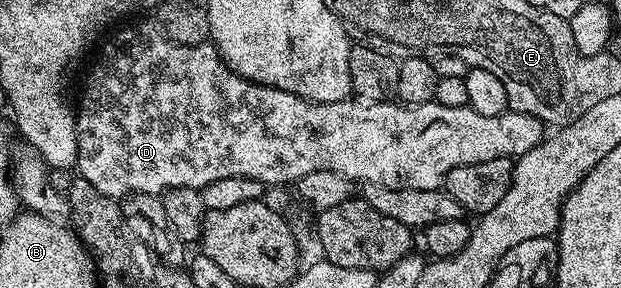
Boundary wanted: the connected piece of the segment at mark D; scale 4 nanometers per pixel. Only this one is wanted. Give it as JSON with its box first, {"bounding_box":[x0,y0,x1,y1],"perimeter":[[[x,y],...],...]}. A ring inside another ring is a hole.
{"bounding_box":[75,26,547,201],"perimeter":[[[156,26],[153,27],[129,27],[126,31],[119,32],[114,39],[106,41],[101,56],[94,61],[93,68],[90,69],[89,76],[85,79],[85,92],[81,95],[81,104],[76,104],[75,107],[77,120],[76,174],[80,178],[86,179],[91,185],[95,185],[95,189],[99,189],[99,193],[103,193],[109,199],[121,201],[127,195],[164,196],[165,192],[171,189],[183,189],[184,187],[200,191],[202,187],[211,185],[211,181],[223,181],[223,177],[251,177],[266,185],[272,185],[272,183],[293,185],[297,180],[316,171],[334,171],[361,185],[374,183],[376,187],[390,187],[400,191],[403,189],[435,191],[444,184],[447,173],[451,173],[451,169],[459,169],[459,165],[479,165],[479,161],[495,161],[522,155],[535,149],[547,135],[546,128],[540,119],[511,110],[495,117],[483,117],[483,113],[475,113],[475,109],[471,109],[468,105],[448,107],[436,101],[402,105],[397,101],[371,103],[350,97],[334,103],[311,103],[307,99],[300,99],[298,95],[292,95],[278,87],[252,83],[250,79],[243,78],[221,60],[221,55],[212,42],[206,41],[197,47],[184,47],[174,43],[164,31]]]}

